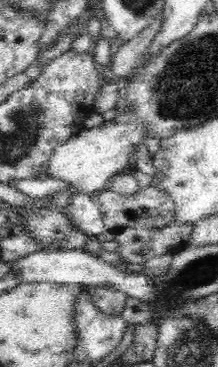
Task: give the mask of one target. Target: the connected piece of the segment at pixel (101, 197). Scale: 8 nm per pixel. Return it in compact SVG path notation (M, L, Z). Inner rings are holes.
M149 186L147 189L139 189L134 196L122 196L110 188L98 192L94 200L99 206L103 216L104 233L101 237L103 240L115 240L119 244L121 258L132 264L144 265L147 260L160 254L174 254L184 247L192 236L194 225L180 225L175 221L173 215L173 198L160 186L158 188Z

